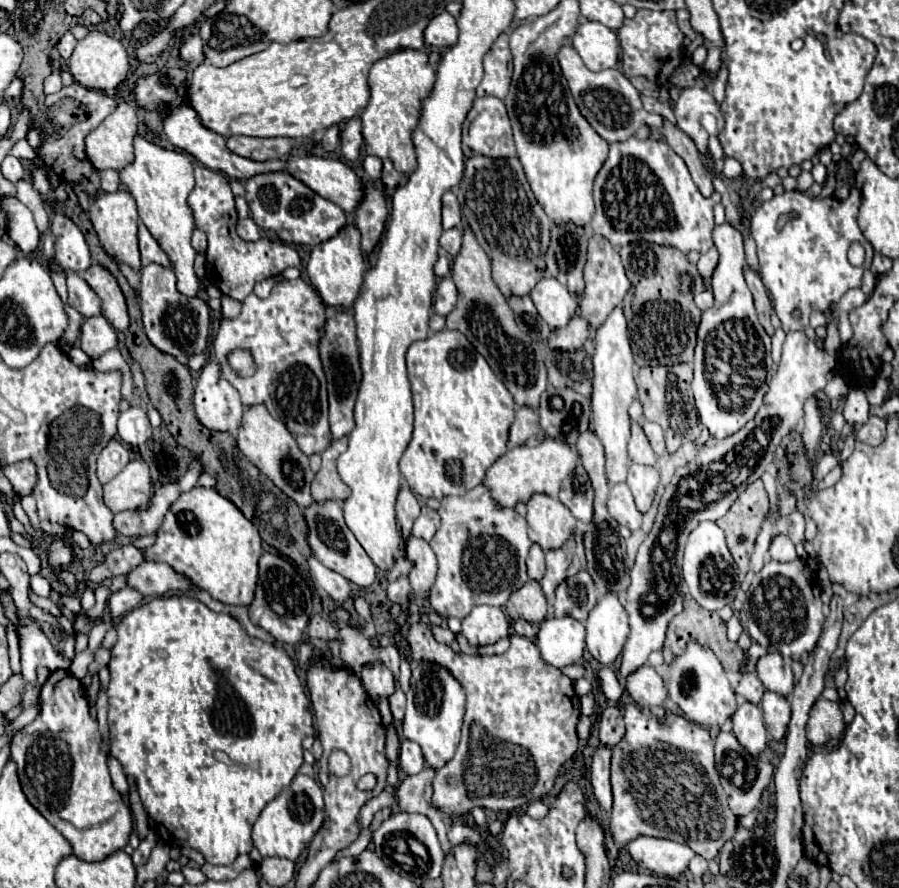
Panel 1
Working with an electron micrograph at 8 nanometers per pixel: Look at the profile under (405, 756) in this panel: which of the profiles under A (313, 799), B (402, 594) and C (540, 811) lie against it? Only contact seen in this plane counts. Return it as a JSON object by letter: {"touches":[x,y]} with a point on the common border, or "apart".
{"A":"apart","B":"apart","C":"apart"}

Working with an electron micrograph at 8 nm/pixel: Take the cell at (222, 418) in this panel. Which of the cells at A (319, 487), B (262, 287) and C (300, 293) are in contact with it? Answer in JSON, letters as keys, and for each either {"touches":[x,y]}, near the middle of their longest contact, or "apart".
{"A":"apart","B":"apart","C":{"touches":[228,382]}}

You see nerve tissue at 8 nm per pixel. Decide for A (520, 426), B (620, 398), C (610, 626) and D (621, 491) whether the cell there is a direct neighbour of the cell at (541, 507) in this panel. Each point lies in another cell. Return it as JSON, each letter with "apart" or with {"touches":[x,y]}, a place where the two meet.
{"A":"apart","B":"apart","C":"apart","D":"apart"}

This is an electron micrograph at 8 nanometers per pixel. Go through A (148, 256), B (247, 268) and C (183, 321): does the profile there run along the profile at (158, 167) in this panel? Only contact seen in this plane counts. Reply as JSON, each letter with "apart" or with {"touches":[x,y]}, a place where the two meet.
{"A":{"touches":[157,242]},"B":{"touches":[190,193]},"C":{"touches":[176,287]}}

